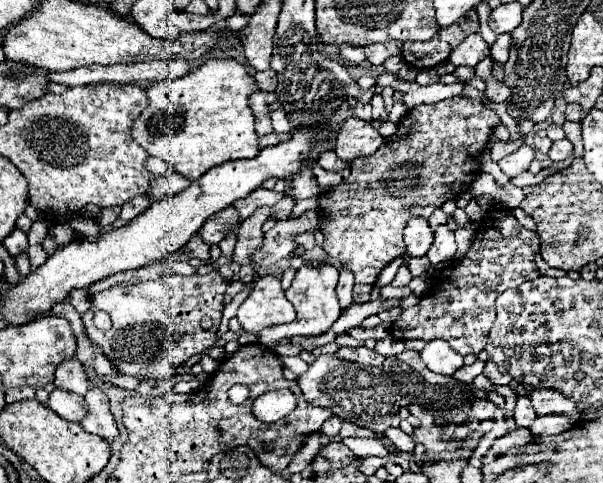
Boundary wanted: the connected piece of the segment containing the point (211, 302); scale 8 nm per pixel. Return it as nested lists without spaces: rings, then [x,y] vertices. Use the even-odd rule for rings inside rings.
[[[212,270],[206,276],[178,276],[166,272],[156,280],[140,282],[136,286],[114,286],[90,298],[92,306],[82,316],[84,328],[88,338],[102,348],[122,374],[148,376],[152,380],[168,378],[190,356],[202,354],[216,344],[226,288],[228,282],[218,270]],[[96,310],[106,310],[110,314],[112,328],[98,330],[94,326],[92,316]]]

